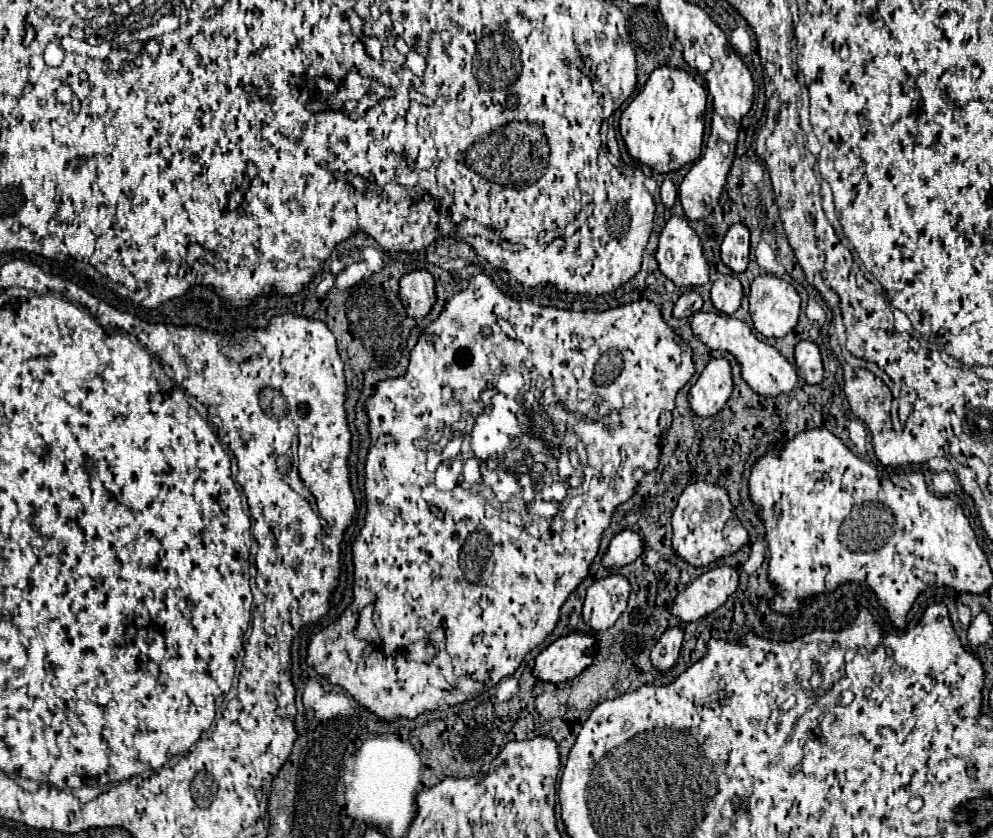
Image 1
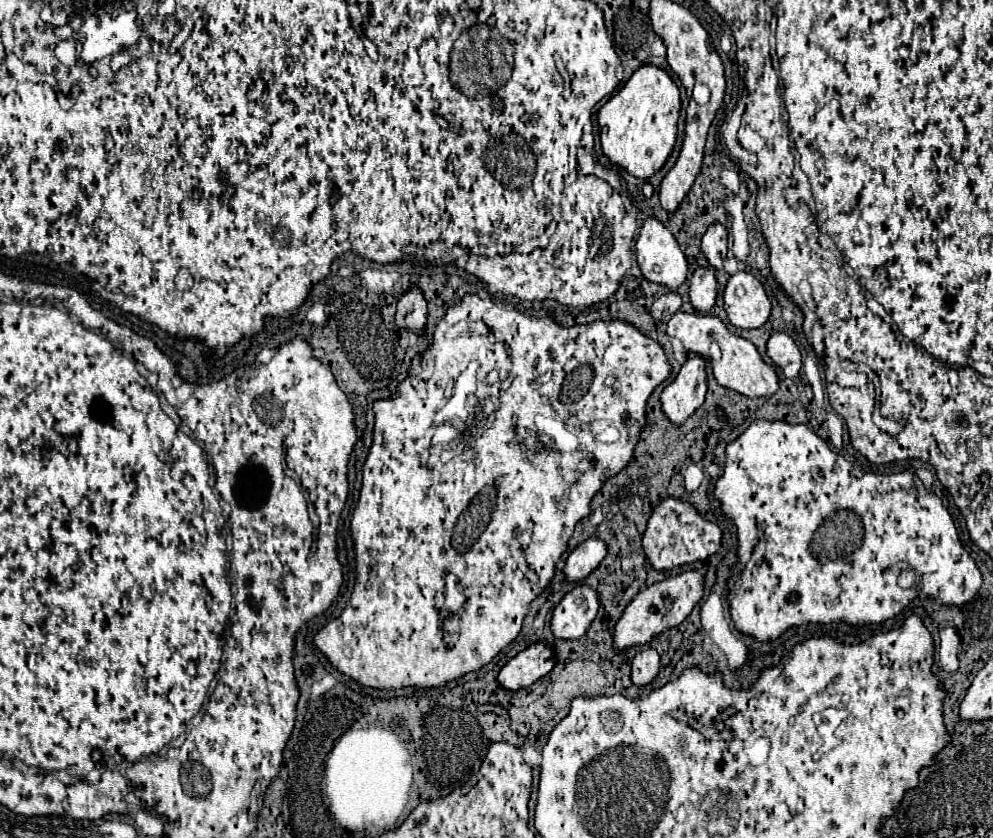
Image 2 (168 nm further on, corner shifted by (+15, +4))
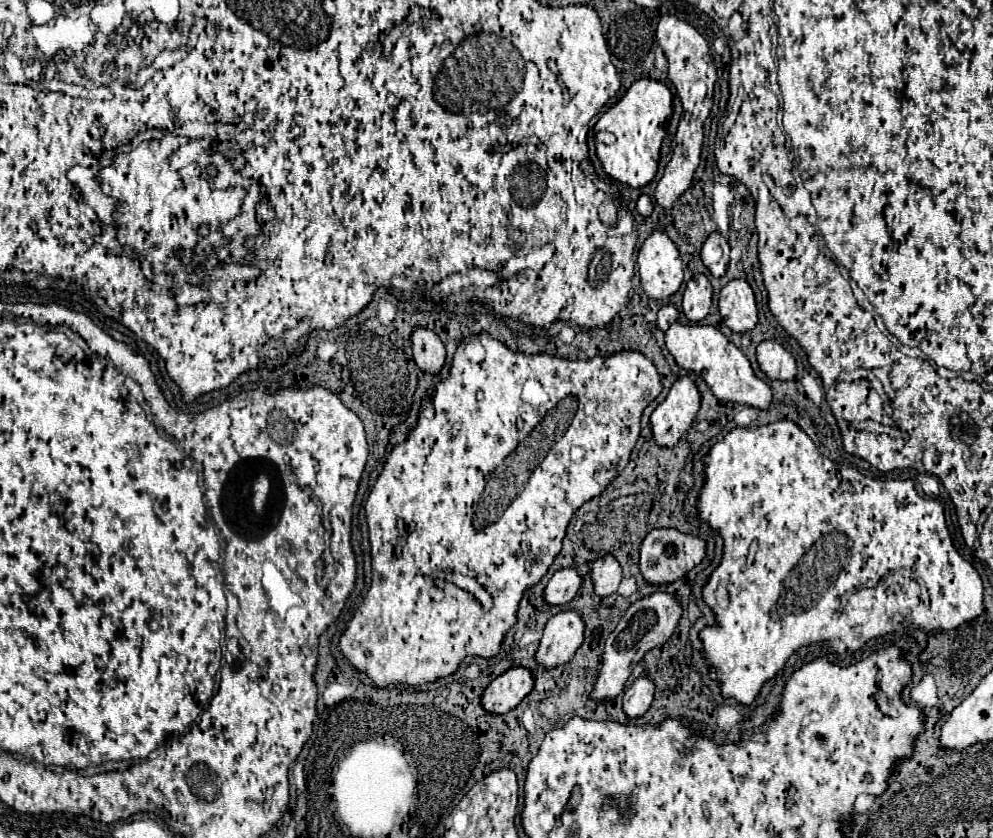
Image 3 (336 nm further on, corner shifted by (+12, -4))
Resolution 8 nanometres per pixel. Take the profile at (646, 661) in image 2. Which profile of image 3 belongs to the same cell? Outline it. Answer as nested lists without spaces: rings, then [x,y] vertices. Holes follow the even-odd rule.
[[[648,677],[636,679],[622,697],[622,709],[624,709],[626,717],[628,719],[642,717],[648,711],[652,697],[654,697],[654,683]]]

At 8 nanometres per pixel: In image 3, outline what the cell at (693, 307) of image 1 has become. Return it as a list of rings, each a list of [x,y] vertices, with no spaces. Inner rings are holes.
[[[664,305],[664,307],[660,307],[660,311],[658,311],[658,321],[656,321],[658,329],[666,331],[666,329],[678,319],[678,315],[680,315],[680,311],[678,311],[674,305]]]

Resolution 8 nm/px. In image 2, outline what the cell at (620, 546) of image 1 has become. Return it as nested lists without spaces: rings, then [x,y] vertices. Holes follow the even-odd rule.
[[[591,537],[577,545],[577,549],[567,557],[567,563],[563,567],[563,573],[567,581],[581,581],[585,579],[607,555],[605,541]]]

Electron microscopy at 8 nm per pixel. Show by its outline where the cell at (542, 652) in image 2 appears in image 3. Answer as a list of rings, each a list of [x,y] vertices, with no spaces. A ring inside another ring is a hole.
[[[512,667],[498,675],[482,693],[482,709],[492,715],[504,715],[512,711],[534,687],[532,673],[524,667]]]

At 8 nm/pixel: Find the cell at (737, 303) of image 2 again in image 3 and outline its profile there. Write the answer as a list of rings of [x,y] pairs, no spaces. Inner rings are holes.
[[[732,279],[722,287],[718,297],[718,311],[726,327],[736,333],[750,331],[758,323],[758,307],[754,291],[744,279]]]

